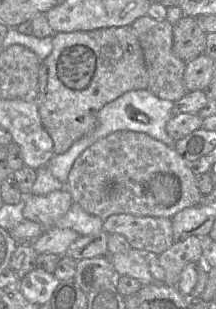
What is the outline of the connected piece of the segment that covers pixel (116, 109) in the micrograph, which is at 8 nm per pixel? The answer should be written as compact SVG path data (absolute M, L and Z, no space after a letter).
M148 89L126 92L117 99L107 103L97 114L95 128L76 141L65 153L54 155L48 162L47 167L52 175L64 185L65 189L69 172L75 160L82 154L82 152L98 140L117 131L146 133L152 138L174 148L176 141L166 132L166 125L172 117L173 106L174 102L160 99Z

